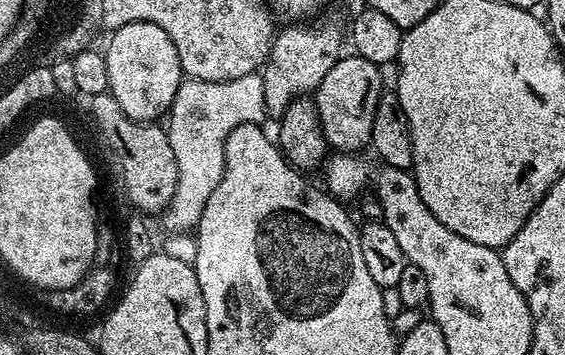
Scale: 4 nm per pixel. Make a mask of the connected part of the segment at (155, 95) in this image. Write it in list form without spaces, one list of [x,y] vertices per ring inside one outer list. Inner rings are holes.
[[[136,21],[112,30],[109,46],[103,52],[107,63],[107,79],[111,96],[136,121],[156,122],[168,114],[175,91],[179,91],[183,74],[175,43],[155,23]]]

